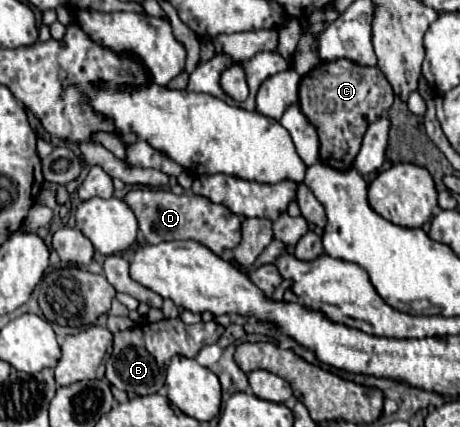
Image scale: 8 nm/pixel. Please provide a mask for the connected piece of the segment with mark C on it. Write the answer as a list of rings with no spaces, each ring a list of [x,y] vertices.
[[[350,59],[322,61],[300,81],[300,109],[320,137],[320,163],[348,171],[360,151],[366,127],[394,101],[392,87],[380,67],[362,67]]]

